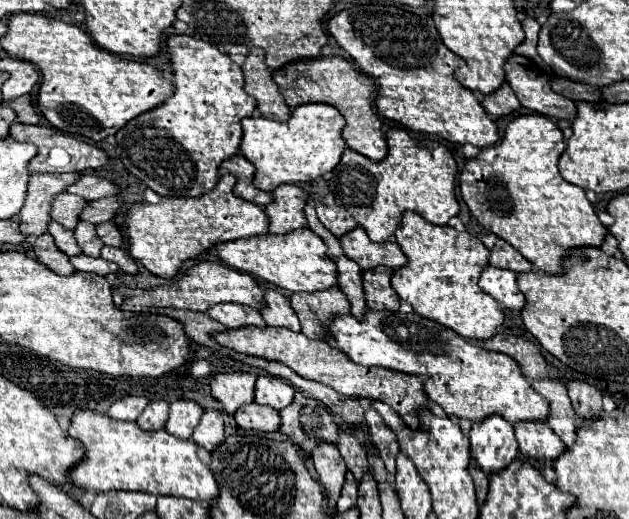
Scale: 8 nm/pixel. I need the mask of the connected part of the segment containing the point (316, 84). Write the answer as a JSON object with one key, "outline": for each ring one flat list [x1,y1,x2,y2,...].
{"outline":[[343,57,297,59,273,71,273,81,277,83,279,93,283,95,289,107,303,105,303,103,333,105,345,117,343,139,353,151,363,153,373,161,381,161,387,155,387,141,381,131,381,119,373,107,375,81,365,77,361,71,357,71,347,59]]}

